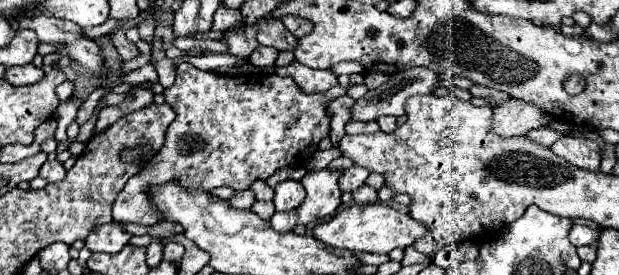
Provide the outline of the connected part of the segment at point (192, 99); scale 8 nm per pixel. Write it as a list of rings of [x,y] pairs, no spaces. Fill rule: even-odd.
[[[181,62],[177,66],[177,80],[171,88],[163,92],[167,104],[175,110],[177,118],[169,126],[165,144],[161,152],[155,156],[155,168],[143,170],[129,178],[125,188],[117,194],[113,204],[113,220],[115,222],[135,222],[143,226],[151,226],[161,220],[157,210],[153,208],[145,188],[151,184],[163,184],[171,178],[177,178],[185,186],[201,186],[205,190],[213,190],[219,186],[231,186],[235,190],[247,190],[255,180],[265,180],[273,172],[293,166],[305,164],[311,154],[317,152],[319,142],[329,136],[329,118],[325,114],[327,94],[305,94],[293,84],[289,78],[281,78],[277,74],[217,74],[217,72],[203,72],[191,66],[189,62]]]

